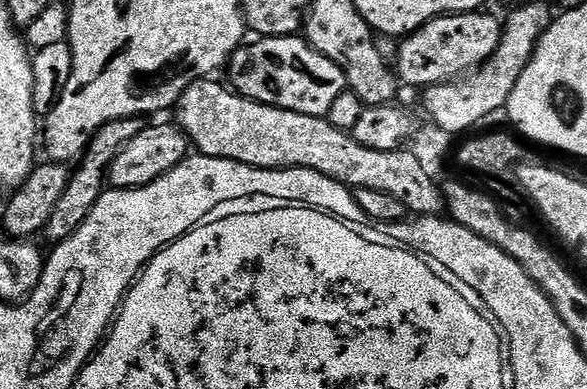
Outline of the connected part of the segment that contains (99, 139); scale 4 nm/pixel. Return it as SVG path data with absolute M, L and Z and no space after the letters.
M134 117L109 121L105 125L101 125L101 129L97 129L97 133L91 138L90 147L78 160L77 166L74 168L76 171L70 172L65 185L65 193L61 193L61 198L57 200L57 205L49 216L45 236L47 235L51 245L63 243L70 235L77 233L77 229L81 229L81 225L89 217L89 213L93 213L93 205L97 205L103 192L108 190L107 170L109 165L113 165L113 157L117 157L117 153L123 146L129 141L133 141L133 137L137 137L137 133L141 133L141 129L145 129L148 125L146 118Z

